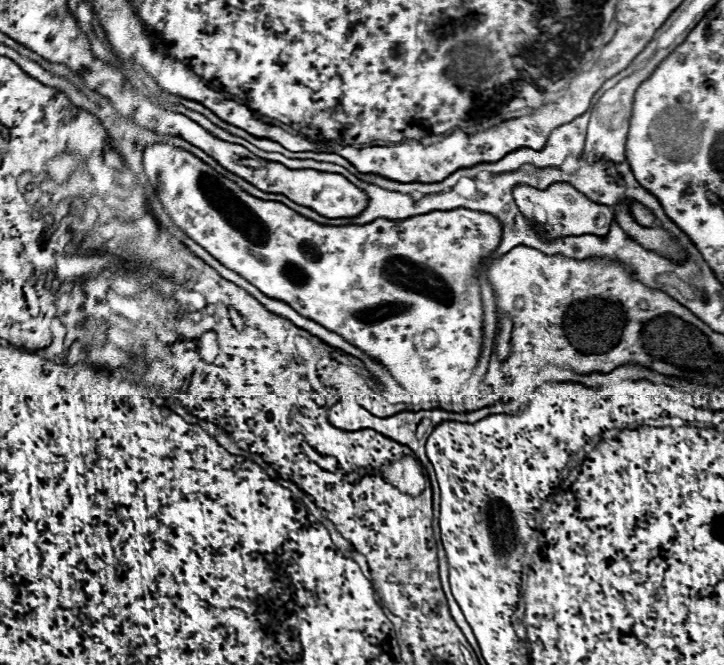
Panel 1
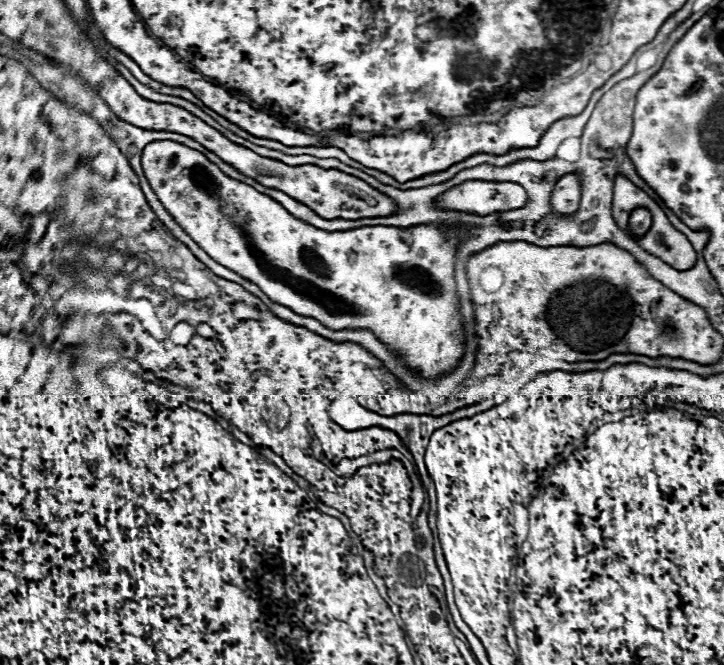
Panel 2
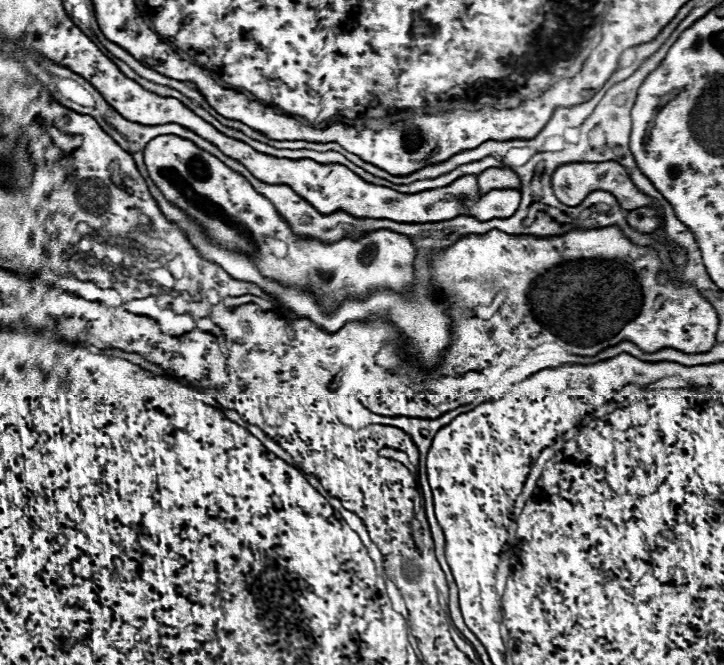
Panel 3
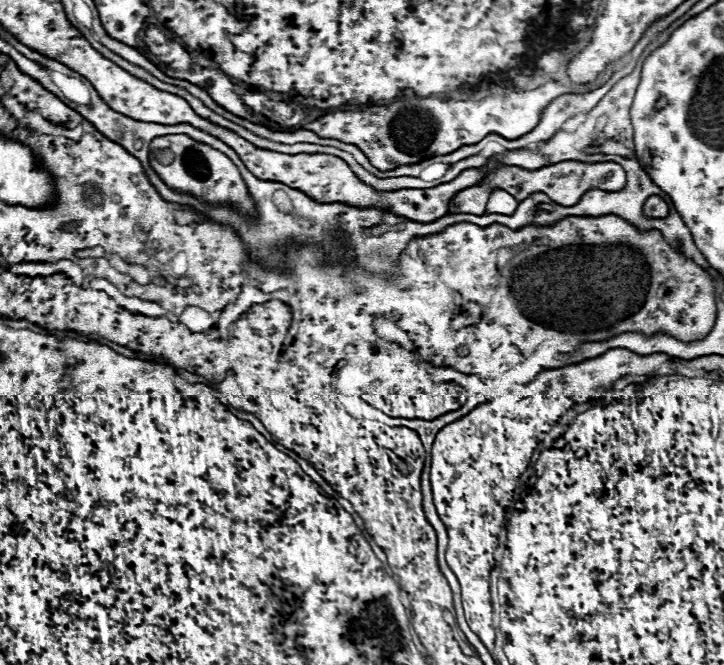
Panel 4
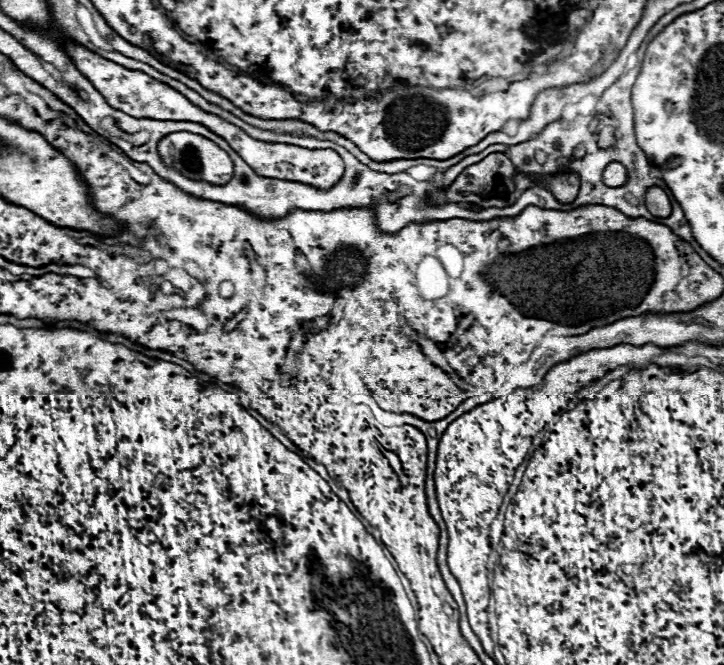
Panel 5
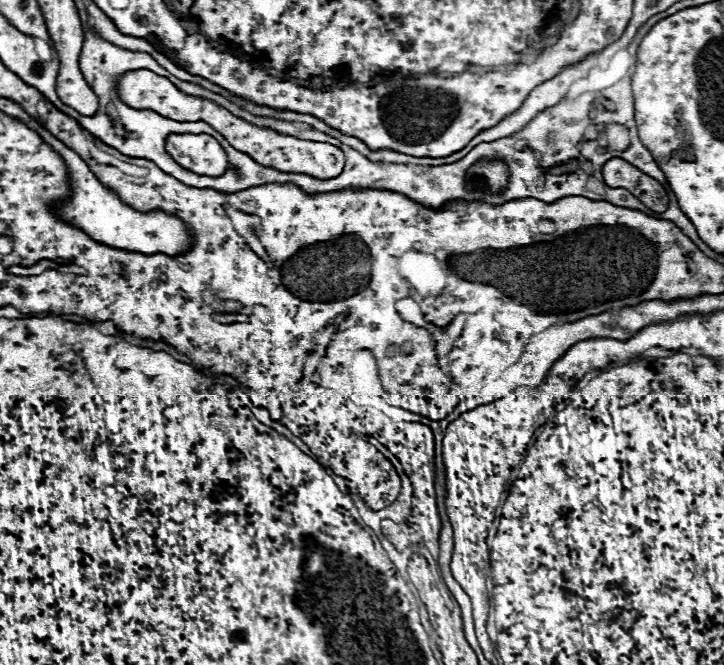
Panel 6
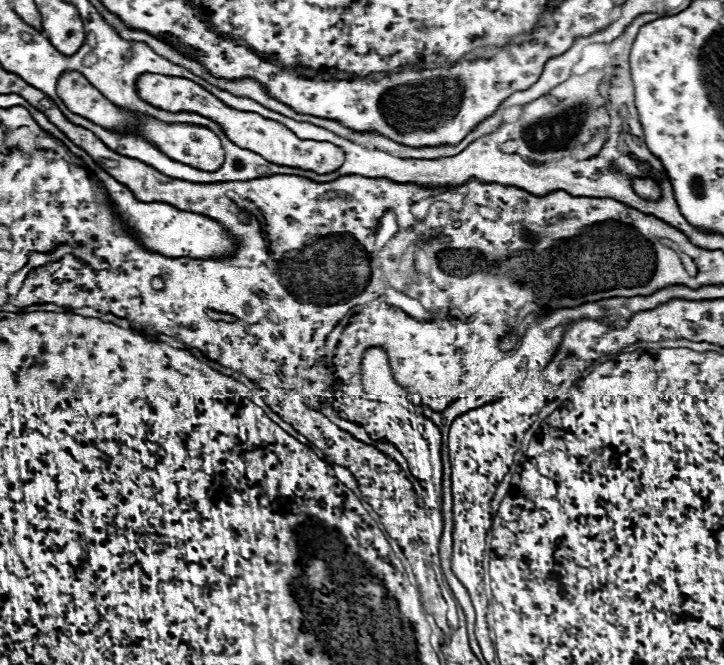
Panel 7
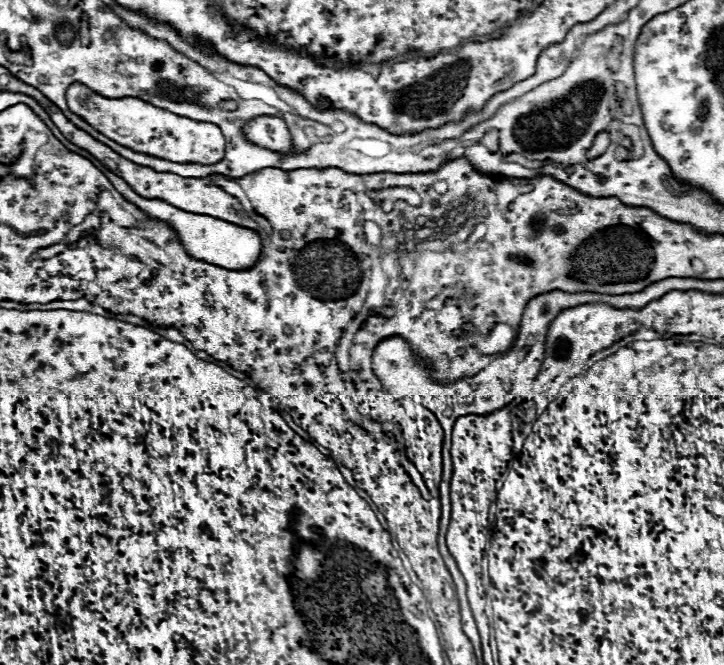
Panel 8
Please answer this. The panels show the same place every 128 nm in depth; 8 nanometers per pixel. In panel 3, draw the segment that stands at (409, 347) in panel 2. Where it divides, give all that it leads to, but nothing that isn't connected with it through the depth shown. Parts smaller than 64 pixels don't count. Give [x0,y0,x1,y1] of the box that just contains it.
[144,134,416,310]

